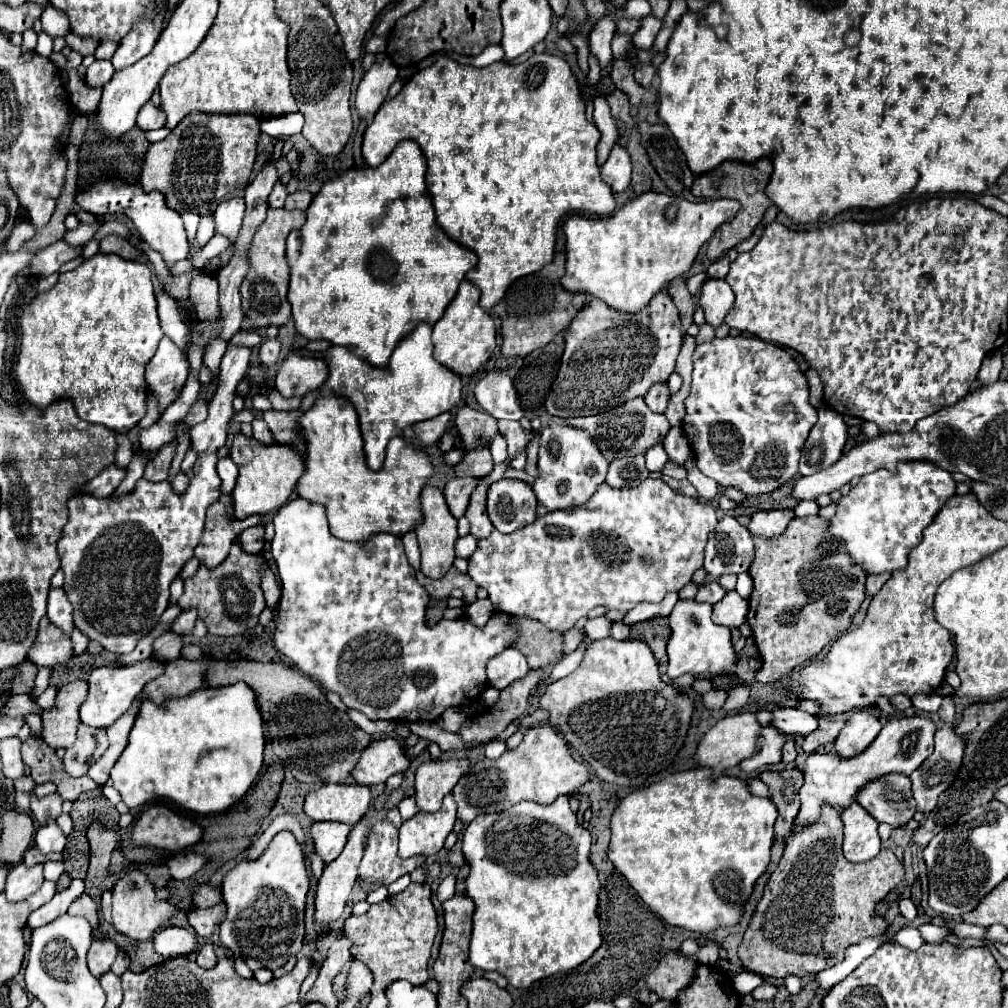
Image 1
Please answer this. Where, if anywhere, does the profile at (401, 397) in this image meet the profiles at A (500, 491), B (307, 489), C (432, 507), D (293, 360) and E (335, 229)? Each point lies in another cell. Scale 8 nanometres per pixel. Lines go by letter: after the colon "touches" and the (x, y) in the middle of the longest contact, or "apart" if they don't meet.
A: apart
B: touches (362, 434)
C: apart
D: touches (327, 372)
E: touches (390, 354)

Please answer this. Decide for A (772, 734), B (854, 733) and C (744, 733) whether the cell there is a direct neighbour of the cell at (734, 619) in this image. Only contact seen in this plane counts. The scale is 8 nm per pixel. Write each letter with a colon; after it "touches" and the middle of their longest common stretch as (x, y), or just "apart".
A: apart
B: apart
C: apart

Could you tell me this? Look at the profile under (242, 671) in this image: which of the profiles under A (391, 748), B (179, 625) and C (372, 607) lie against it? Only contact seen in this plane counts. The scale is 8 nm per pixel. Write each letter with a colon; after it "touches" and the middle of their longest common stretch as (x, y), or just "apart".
A: touches (359, 757)
B: apart
C: touches (303, 673)

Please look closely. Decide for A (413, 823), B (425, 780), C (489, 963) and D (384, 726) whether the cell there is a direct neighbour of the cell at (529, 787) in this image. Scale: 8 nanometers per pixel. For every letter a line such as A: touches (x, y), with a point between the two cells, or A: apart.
A: touches (455, 804)
B: touches (461, 777)
C: touches (514, 804)
D: apart

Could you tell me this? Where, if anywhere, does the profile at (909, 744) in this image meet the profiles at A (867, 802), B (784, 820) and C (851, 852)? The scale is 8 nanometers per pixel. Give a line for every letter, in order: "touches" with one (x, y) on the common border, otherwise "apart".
A: touches (878, 779)
B: touches (799, 802)
C: touches (848, 806)

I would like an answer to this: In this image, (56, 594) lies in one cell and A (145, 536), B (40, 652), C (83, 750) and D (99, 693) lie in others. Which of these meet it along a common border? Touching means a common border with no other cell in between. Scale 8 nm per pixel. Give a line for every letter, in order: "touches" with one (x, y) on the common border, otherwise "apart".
A: touches (71, 605)
B: touches (57, 626)
C: apart
D: apart

